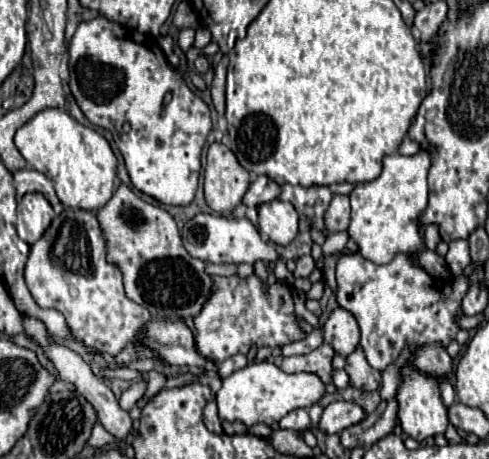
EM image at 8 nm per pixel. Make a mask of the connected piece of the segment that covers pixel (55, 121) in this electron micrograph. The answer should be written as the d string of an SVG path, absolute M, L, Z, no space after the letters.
M46 108L38 112L16 132L14 142L28 166L54 182L54 190L64 206L98 210L110 200L114 192L116 158L108 140L96 130L72 120L64 110Z

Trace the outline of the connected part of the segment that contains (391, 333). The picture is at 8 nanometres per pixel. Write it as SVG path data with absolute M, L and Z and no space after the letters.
M466 240L450 242L446 264L454 276L448 282L432 278L424 268L410 268L412 264L406 254L396 254L388 264L374 264L360 254L340 256L336 266L336 300L342 308L354 314L362 332L360 346L372 368L384 370L390 366L404 344L410 348L430 342L442 342L448 346L456 338L456 332L460 330L456 318L462 314L460 302L468 290L468 278L464 276L464 268L470 264Z

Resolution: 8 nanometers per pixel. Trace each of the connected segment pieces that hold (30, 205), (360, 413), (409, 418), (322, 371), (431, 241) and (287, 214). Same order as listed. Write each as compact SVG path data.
M26 194L18 201L17 206L17 234L32 246L50 226L54 210L42 194Z
M332 402L324 408L324 414L320 418L320 430L324 434L338 434L344 428L350 428L358 422L362 422L366 418L366 412L362 410L362 406L354 404L354 402Z
M406 366L402 368L402 382L398 386L398 404L400 404L400 410L398 410L398 420L400 420L400 426L402 430L414 438L416 442L424 442L428 438L434 438L438 434L444 434L446 428L448 428L448 416L446 416L446 406L442 404L440 400L440 394L438 394L438 386L432 378L420 374L414 366Z
M324 342L310 354L284 358L280 368L290 374L310 372L310 374L316 374L324 384L328 384L328 382L332 382L332 358L334 358L334 348Z
M428 226L428 228L426 228L426 236L424 236L424 240L426 240L426 248L432 250L432 252L436 252L436 246L440 244L438 228L436 228L436 226Z
M266 202L258 208L258 226L268 240L286 246L298 234L298 212L290 202Z

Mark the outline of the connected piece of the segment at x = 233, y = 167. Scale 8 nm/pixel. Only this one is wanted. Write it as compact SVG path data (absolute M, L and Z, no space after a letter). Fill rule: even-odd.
M222 142L210 144L206 160L208 160L204 172L206 204L214 212L228 216L234 210L234 206L242 202L242 196L248 190L250 184L248 170L242 170L238 160L234 158L234 152Z

